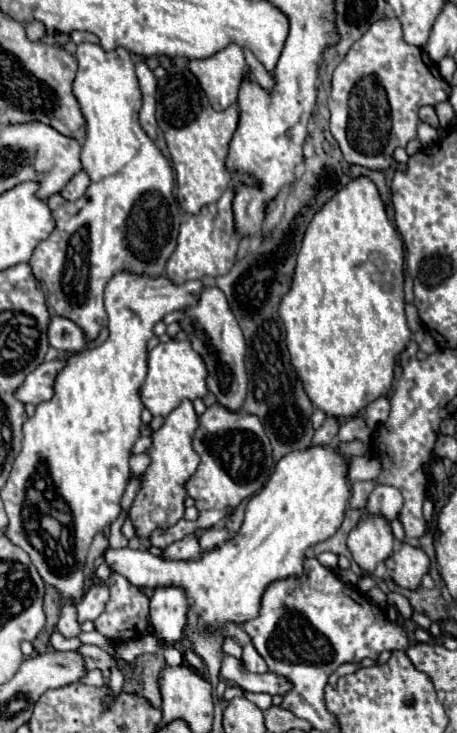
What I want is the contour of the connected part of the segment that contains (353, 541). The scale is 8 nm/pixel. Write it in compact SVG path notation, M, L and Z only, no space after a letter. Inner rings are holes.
M365 514L349 532L347 548L365 572L373 572L377 562L391 556L393 542L395 538L389 522L381 514Z

